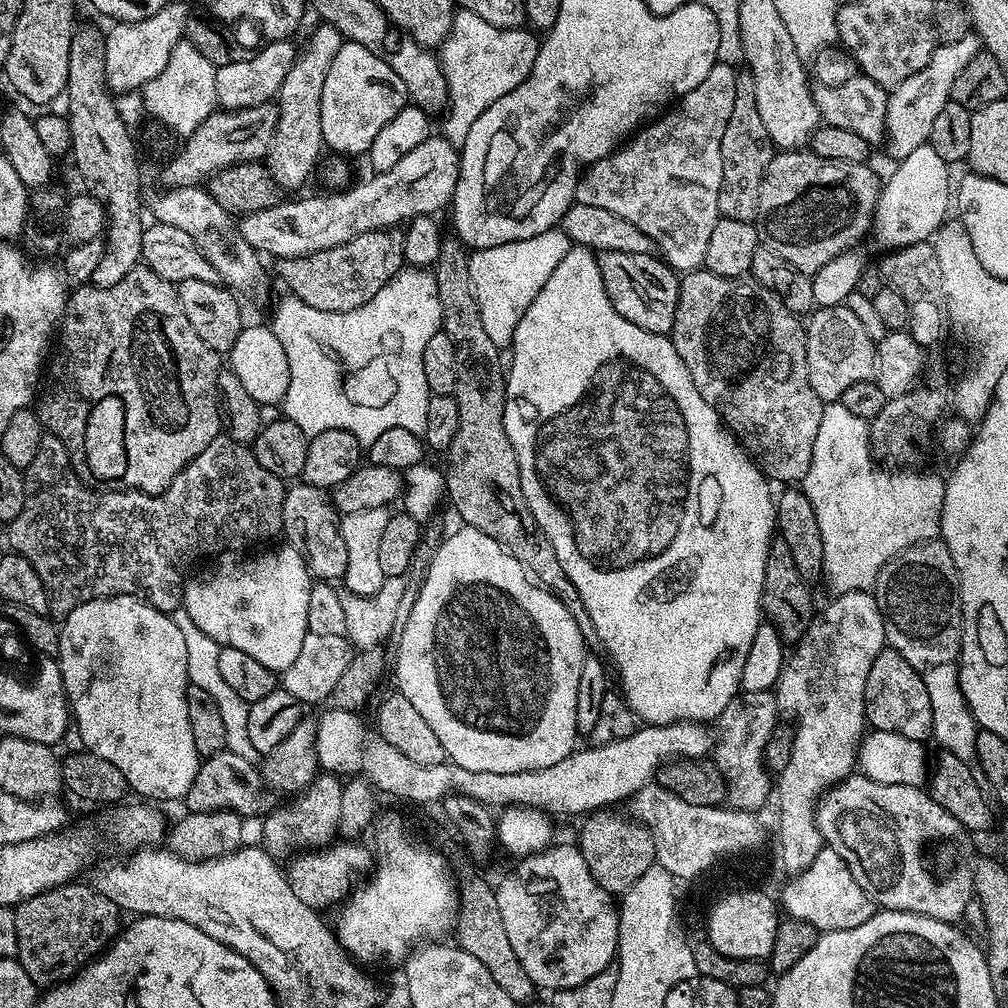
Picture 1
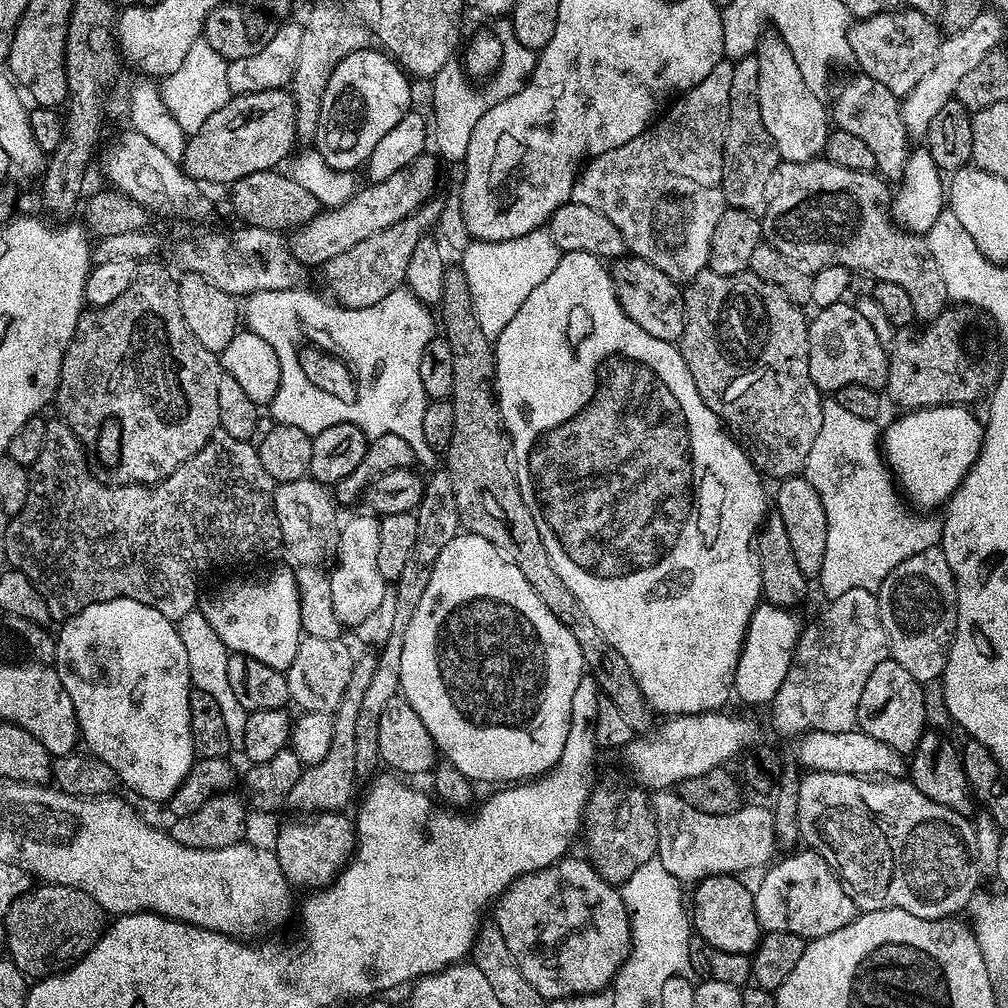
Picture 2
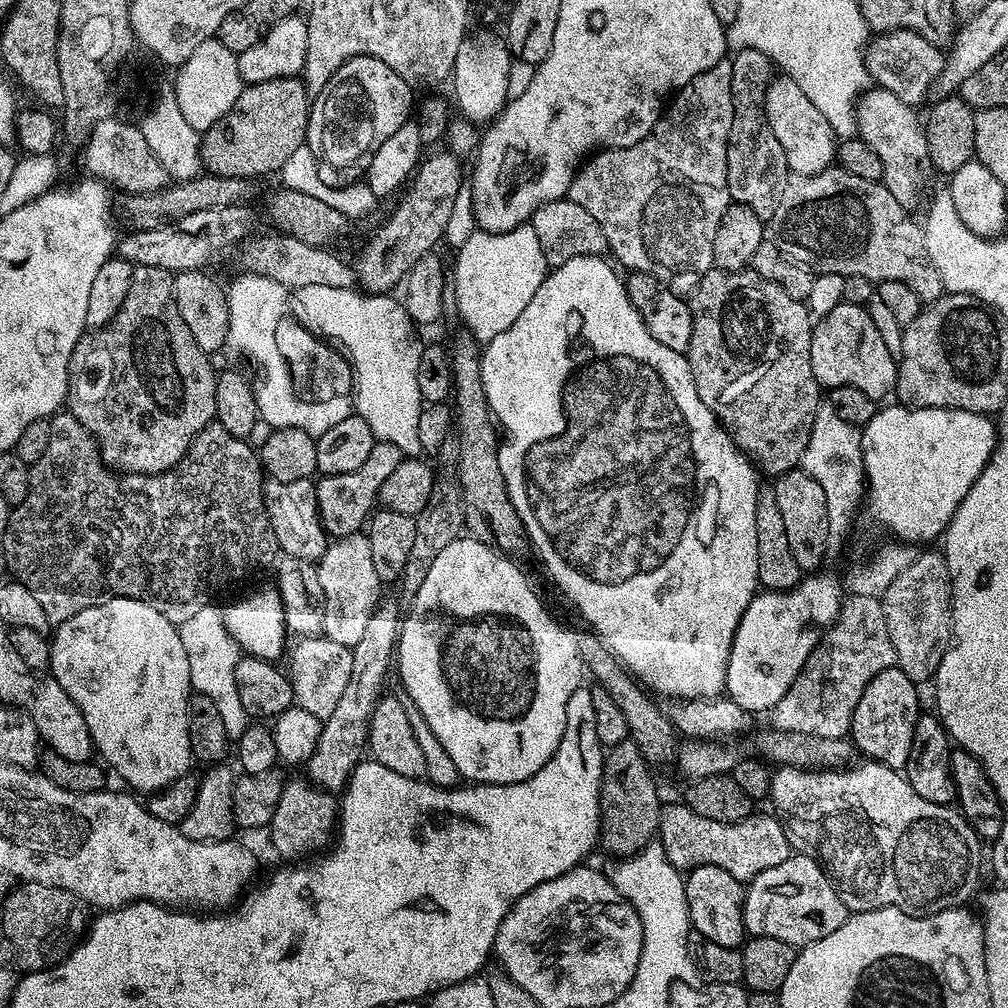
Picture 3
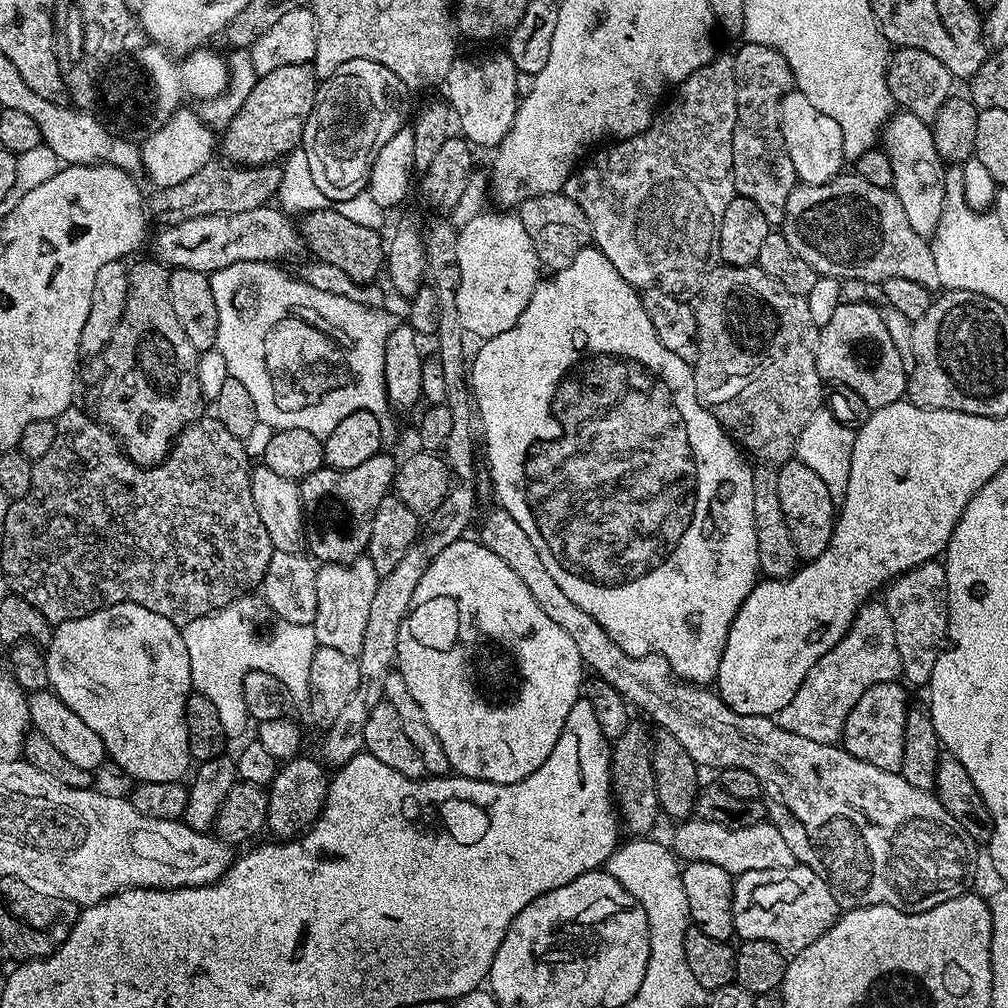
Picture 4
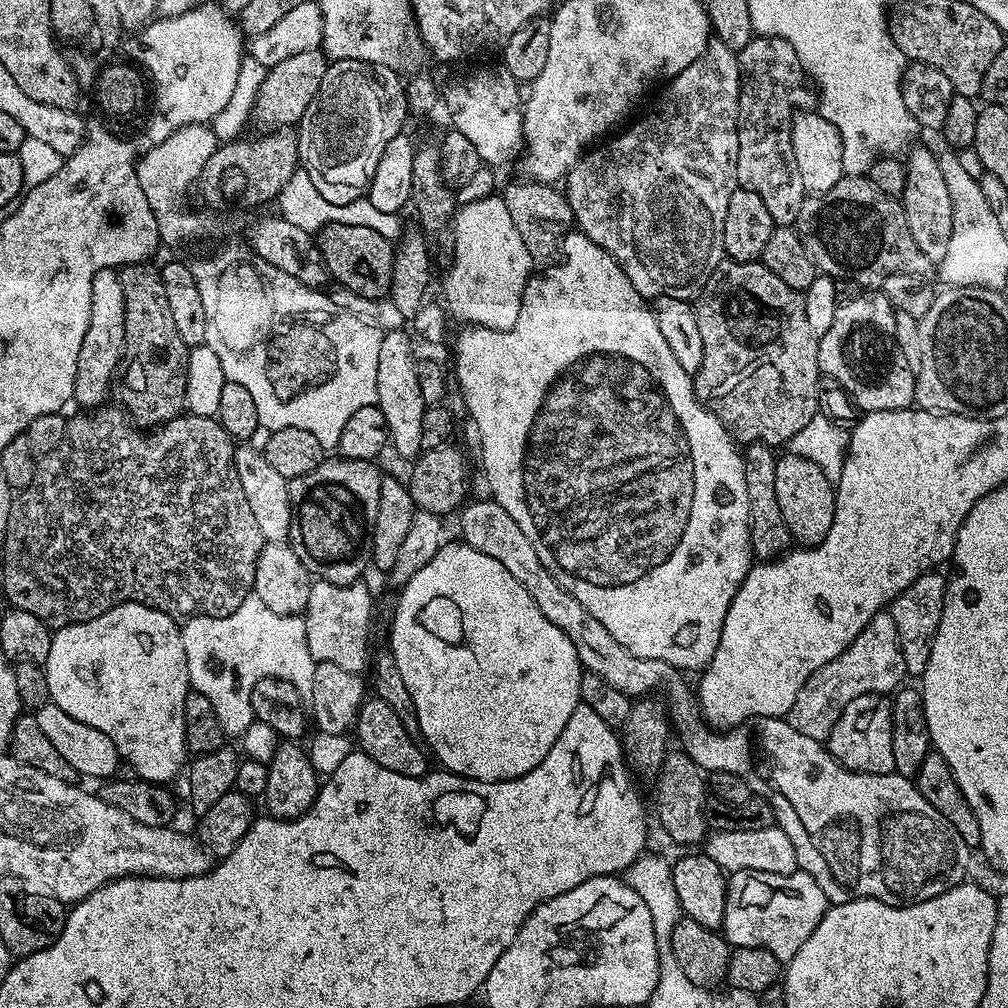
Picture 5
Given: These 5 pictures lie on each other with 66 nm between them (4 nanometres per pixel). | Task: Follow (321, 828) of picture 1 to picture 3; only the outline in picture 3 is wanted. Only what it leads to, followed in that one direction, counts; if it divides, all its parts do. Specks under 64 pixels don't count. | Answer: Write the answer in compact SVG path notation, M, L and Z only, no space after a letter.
M390 598L381 599L370 620L366 622L365 633L352 649L353 669L345 692L337 707L321 725L318 746L306 762L307 777L319 787L336 794L343 791L354 769L363 759L367 749L369 718L373 706L379 700L388 668L393 667L394 657L399 641L400 615L398 606Z

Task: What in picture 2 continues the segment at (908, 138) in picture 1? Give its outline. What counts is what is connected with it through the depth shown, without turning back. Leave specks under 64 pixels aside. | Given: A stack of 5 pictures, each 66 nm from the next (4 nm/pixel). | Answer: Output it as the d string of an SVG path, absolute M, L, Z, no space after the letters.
M982 10L978 18L974 18L974 22L966 26L966 30L958 30L958 34L945 35L941 39L938 58L934 62L934 67L930 69L930 74L926 74L926 78L922 78L922 82L918 82L918 86L914 86L914 90L910 90L900 100L902 122L906 126L909 137L927 137L930 122L934 122L938 110L942 110L942 106L946 106L946 102L950 102L955 97L958 81L970 69L977 67L978 62L982 62L982 58L986 58L986 54L993 52L999 45L996 43L1004 36L1004 28L1000 25L999 19L1001 20L1001 17L995 11Z

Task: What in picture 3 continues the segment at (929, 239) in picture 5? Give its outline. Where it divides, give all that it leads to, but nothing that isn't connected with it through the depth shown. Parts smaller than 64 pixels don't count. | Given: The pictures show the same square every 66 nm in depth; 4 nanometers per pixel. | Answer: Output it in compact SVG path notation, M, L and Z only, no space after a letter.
M879 86L869 87L868 91L860 97L857 106L856 106L856 130L859 136L859 139L866 142L866 146L870 146L870 150L874 150L874 154L878 154L878 159L882 162L882 170L884 171L883 183L886 186L886 190L890 190L890 194L894 194L896 199L903 208L909 210L915 210L916 207L920 204L920 199L924 196L924 171L929 171L930 161L928 159L928 143L926 142L926 134L924 133L924 124L922 123L921 117L920 120L916 117L917 109L911 104L902 102L902 98L897 98L895 94L890 94L890 90L881 88Z

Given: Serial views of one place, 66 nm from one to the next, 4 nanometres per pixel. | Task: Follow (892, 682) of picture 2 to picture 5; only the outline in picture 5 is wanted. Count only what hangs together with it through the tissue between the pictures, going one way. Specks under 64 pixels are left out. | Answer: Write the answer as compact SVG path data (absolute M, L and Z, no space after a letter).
M879 692L862 694L862 698L854 698L854 702L850 702L846 710L842 710L842 718L834 722L834 730L830 730L826 747L828 753L851 772L865 772L866 774L895 772L891 699Z

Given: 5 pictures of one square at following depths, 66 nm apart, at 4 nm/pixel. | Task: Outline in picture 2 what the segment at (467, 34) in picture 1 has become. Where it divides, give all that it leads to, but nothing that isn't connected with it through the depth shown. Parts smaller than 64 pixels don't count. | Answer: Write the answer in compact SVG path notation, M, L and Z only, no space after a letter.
M515 37L504 40L502 62L493 76L485 83L484 90L474 88L468 79L465 67L457 60L450 59L432 78L432 142L437 146L437 153L450 162L461 163L469 149L470 136L474 132L479 119L486 110L494 107L498 101L512 97L518 90L525 87L536 69L537 53L523 46Z

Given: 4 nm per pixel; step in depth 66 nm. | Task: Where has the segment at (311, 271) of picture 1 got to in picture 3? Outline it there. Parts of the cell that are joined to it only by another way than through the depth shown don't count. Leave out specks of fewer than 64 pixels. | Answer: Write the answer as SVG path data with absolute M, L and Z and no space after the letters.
M449 150L436 152L433 156L425 155L421 159L406 191L403 193L404 201L400 208L396 209L392 217L381 226L376 232L376 237L368 244L368 249L360 256L360 261L355 261L354 269L359 287L368 294L388 294L393 291L392 287L399 285L408 275L408 271L423 256L433 251L432 247L444 236L452 215L456 212L456 199L460 196L460 187L465 187L466 172L460 169L461 157Z

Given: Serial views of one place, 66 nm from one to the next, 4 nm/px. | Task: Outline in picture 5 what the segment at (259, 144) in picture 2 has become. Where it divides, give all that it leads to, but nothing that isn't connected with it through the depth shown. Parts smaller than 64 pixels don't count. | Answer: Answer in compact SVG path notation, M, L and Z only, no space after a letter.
M320 48L306 50L302 54L294 54L294 58L286 58L286 62L278 62L278 66L267 69L265 81L262 82L251 119L264 132L292 130L299 125L306 114L310 102L318 94L318 86L322 86L322 78L326 74L330 61Z

